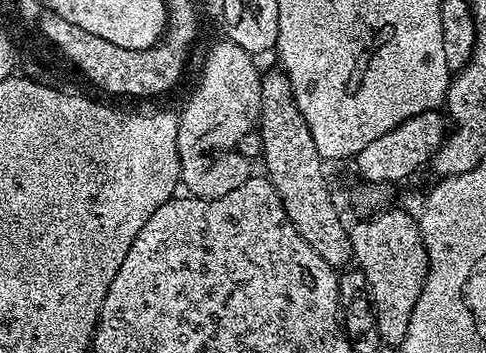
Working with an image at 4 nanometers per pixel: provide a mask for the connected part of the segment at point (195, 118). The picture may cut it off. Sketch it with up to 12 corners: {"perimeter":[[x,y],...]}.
{"perimeter":[[221,41],[180,111],[177,151],[222,159],[257,126],[255,56]]}

